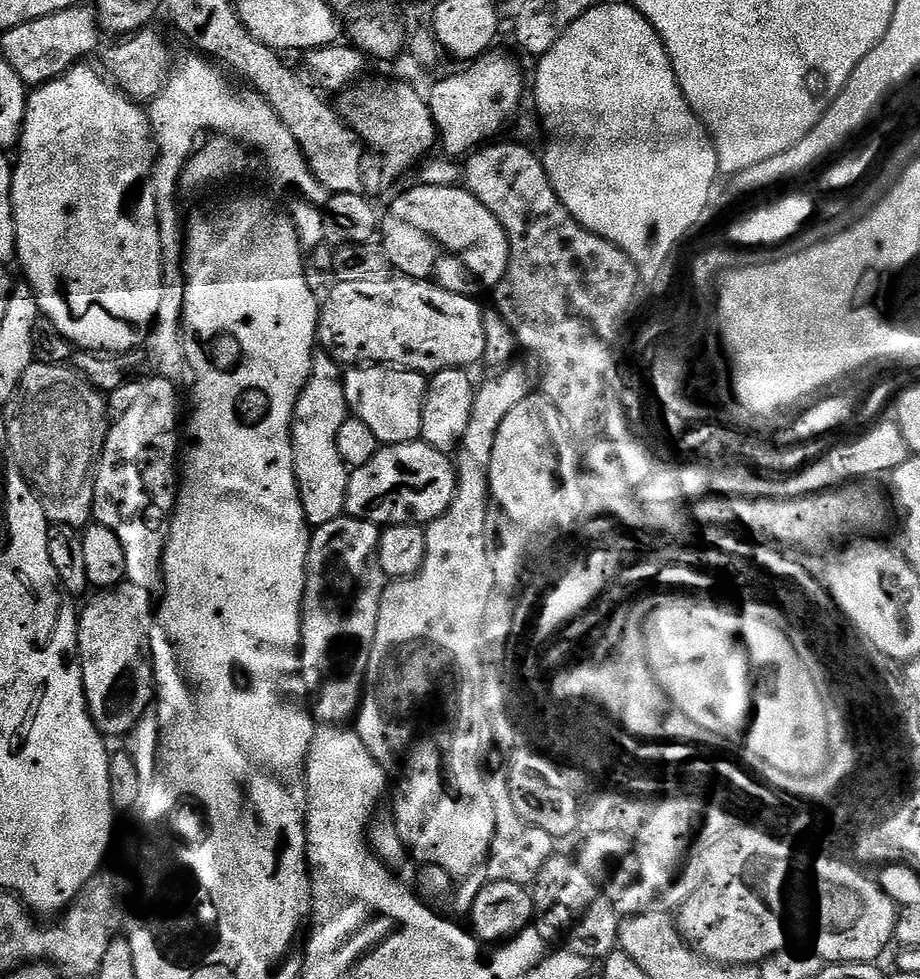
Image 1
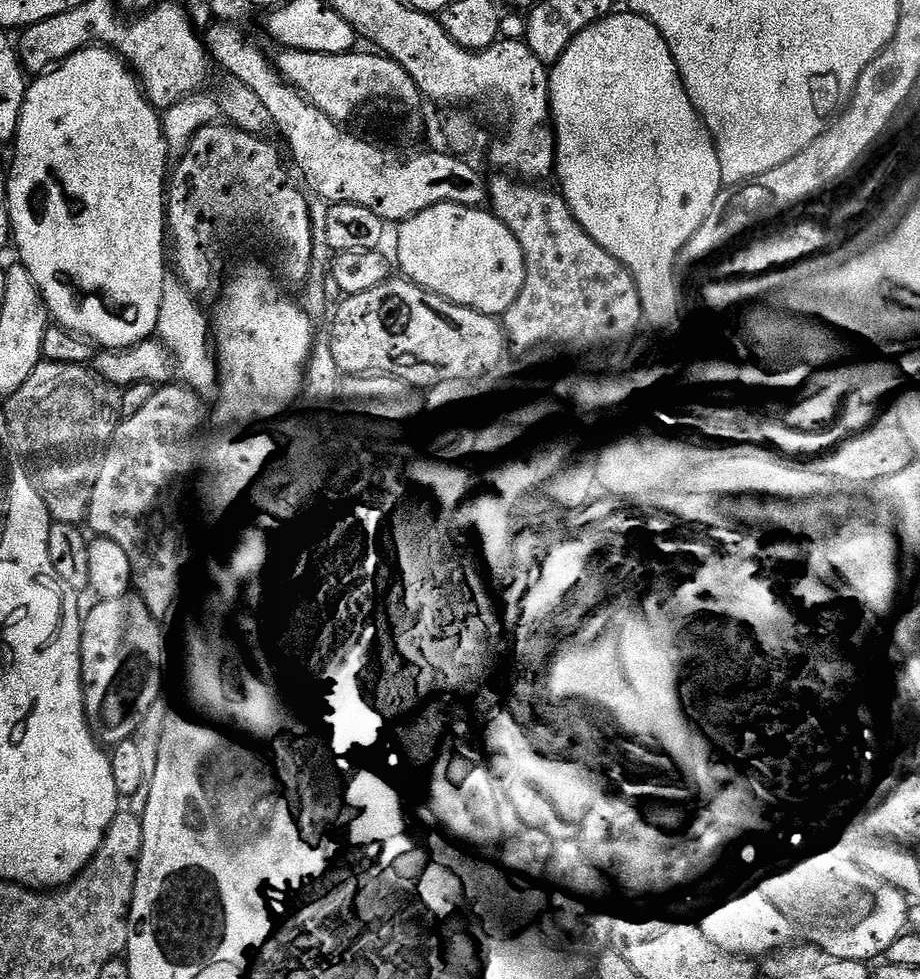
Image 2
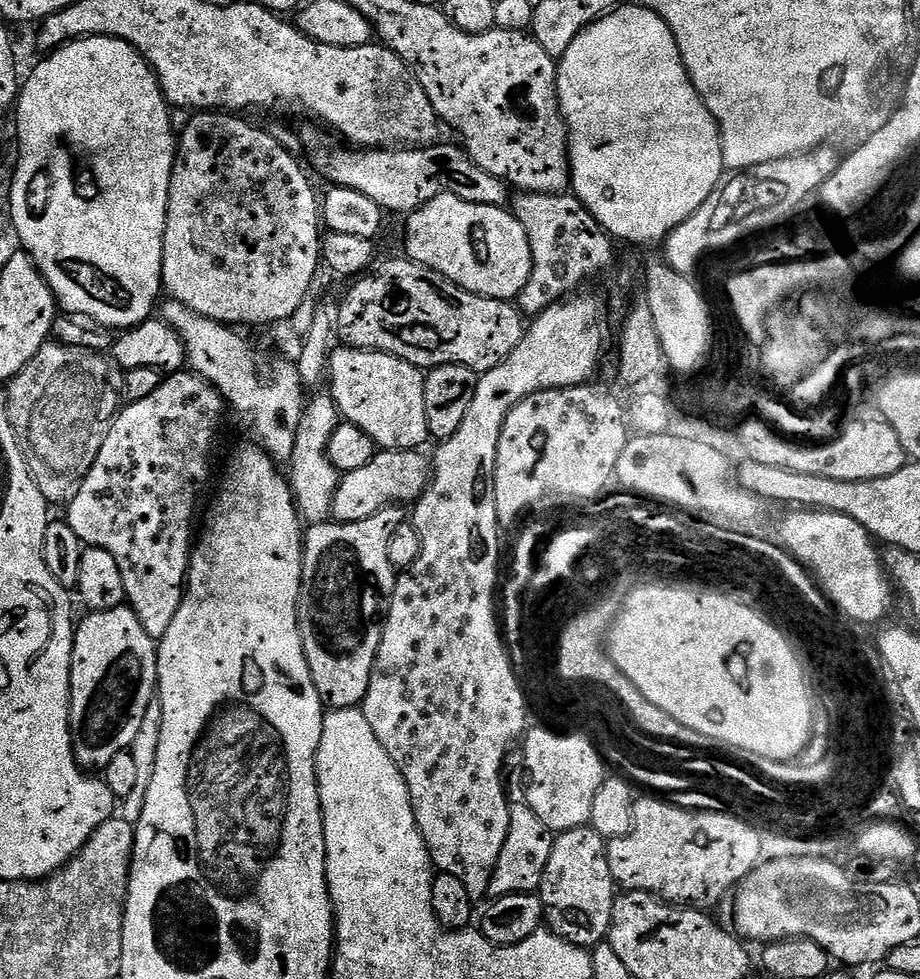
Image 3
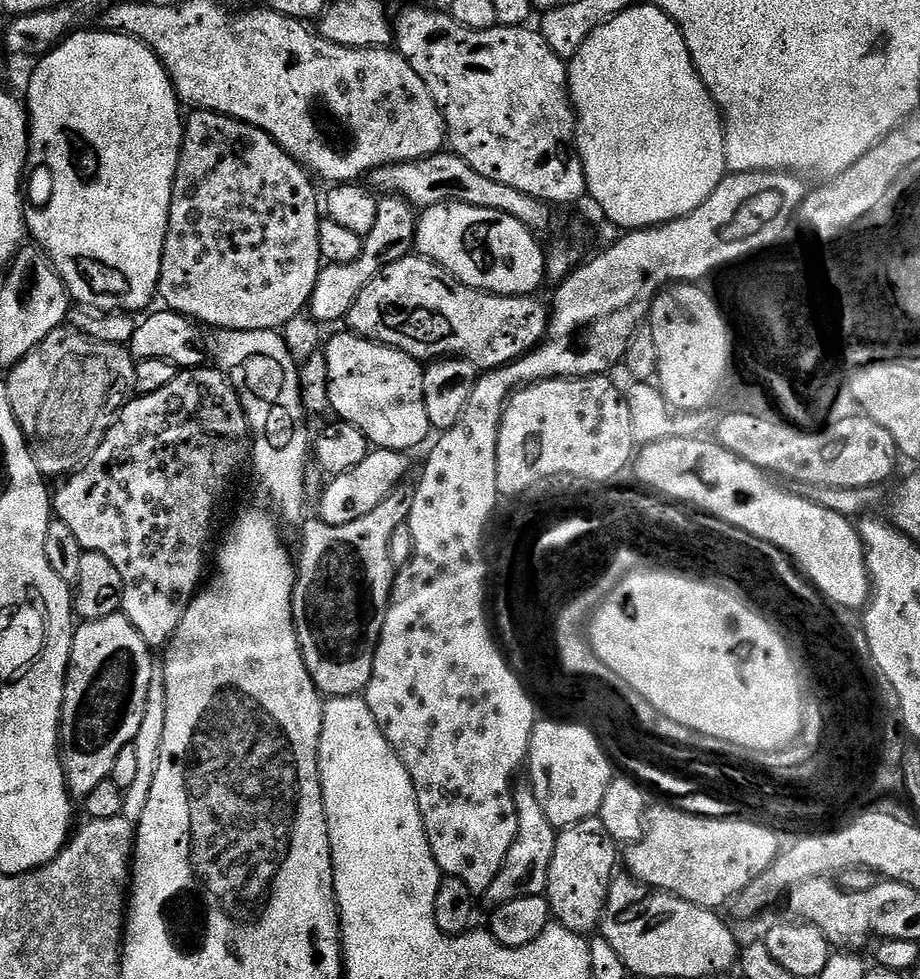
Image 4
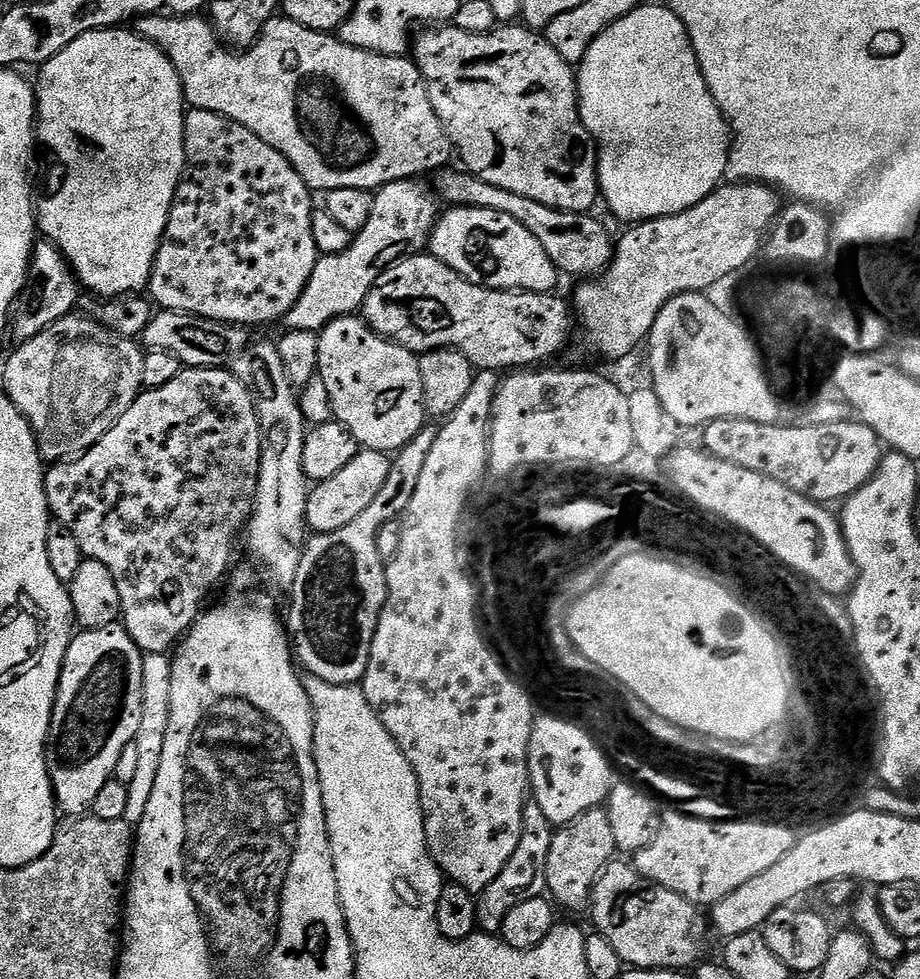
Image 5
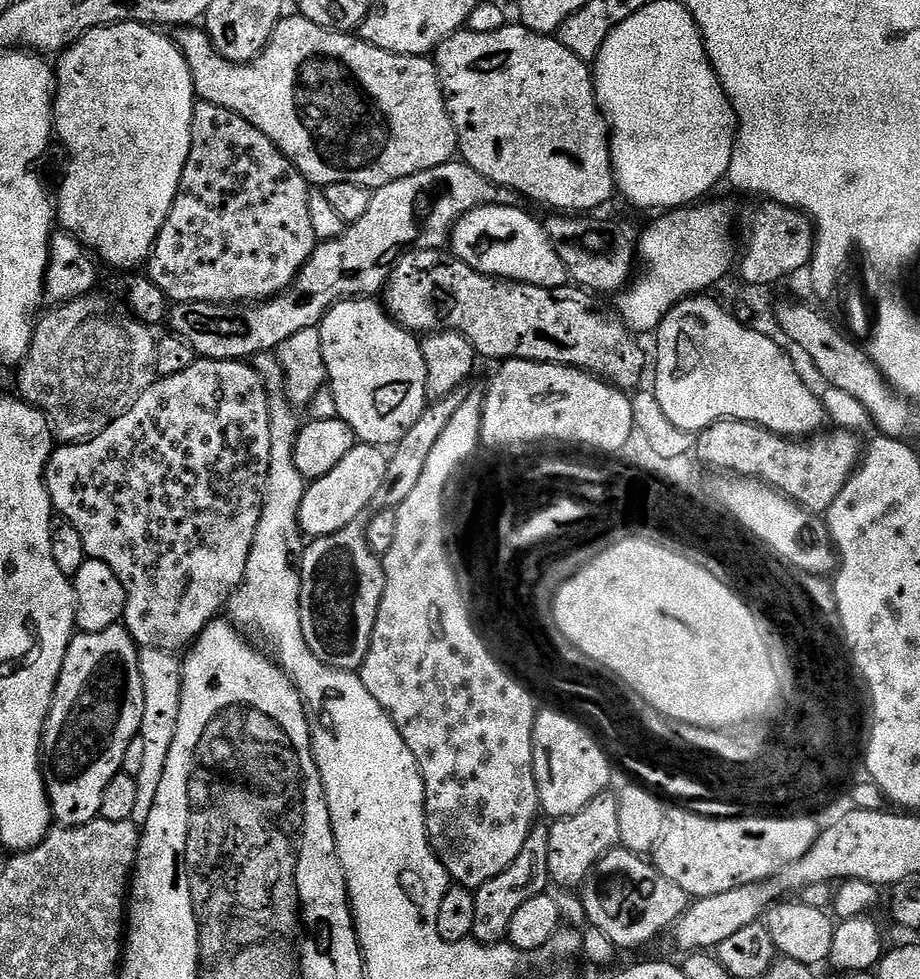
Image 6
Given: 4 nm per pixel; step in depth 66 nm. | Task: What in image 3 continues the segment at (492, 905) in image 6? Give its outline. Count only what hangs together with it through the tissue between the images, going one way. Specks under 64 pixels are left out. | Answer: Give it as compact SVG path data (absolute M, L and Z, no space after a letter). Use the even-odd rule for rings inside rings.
M513 799L510 803L510 830L502 854L498 854L498 866L490 878L488 896L509 896L519 892L539 893L542 874L546 874L546 862L550 862L550 850L554 850L556 836L523 799Z

